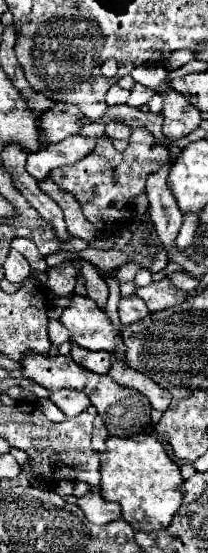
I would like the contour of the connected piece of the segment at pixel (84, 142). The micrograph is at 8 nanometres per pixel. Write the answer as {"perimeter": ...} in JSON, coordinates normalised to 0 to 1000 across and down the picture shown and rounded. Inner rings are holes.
{"perimeter":[[[356,244],[269,262],[221,262],[221,269],[192,269],[183,277],[135,280],[125,309],[183,327],[221,324],[260,302],[375,295],[394,284],[413,284],[413,277],[442,277],[462,266],[462,255],[471,248]]]}

